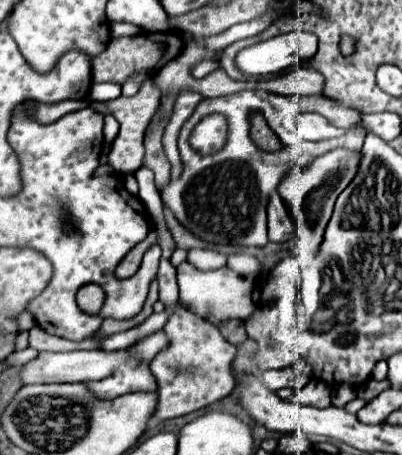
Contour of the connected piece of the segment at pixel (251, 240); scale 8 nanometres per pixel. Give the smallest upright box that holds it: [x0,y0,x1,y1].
[160,91,364,247]

